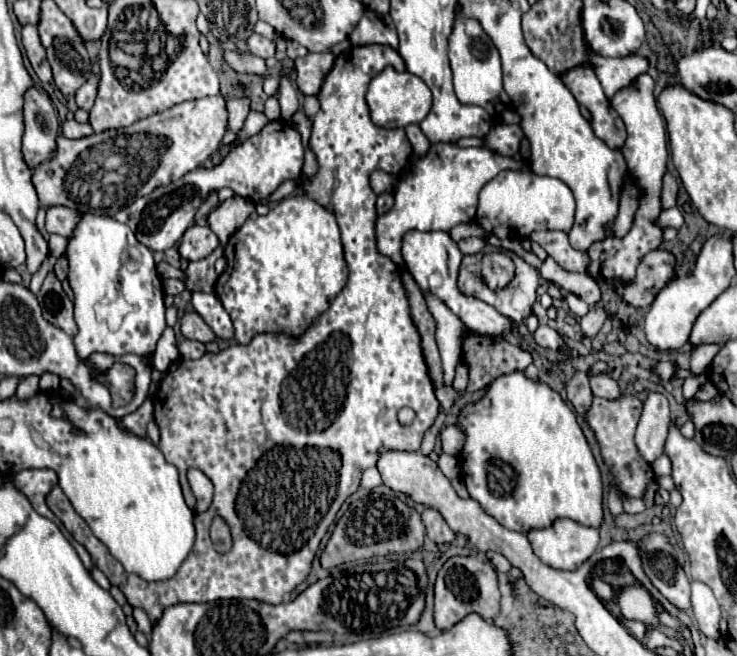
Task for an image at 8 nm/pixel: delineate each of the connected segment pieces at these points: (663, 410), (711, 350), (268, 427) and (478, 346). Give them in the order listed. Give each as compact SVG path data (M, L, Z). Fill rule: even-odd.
M647 391L647 399L643 401L643 413L635 435L639 453L647 463L653 463L663 453L669 425L671 417L667 397L663 393Z
M699 345L693 353L691 353L691 373L693 375L703 375L703 371L707 369L707 365L713 361L715 353L719 351L717 345Z
M351 47L337 55L317 95L321 111L313 119L311 149L317 155L319 171L313 175L311 183L303 185L303 189L311 199L319 201L337 217L345 261L349 267L345 289L331 299L329 309L321 313L299 337L291 337L287 333L259 333L247 345L237 343L219 353L205 353L195 361L177 359L171 363L169 371L159 381L157 393L153 395L155 421L161 431L159 449L165 459L179 469L187 505L193 509L193 493L185 477L189 467L201 469L215 485L211 507L203 513L195 513L197 539L179 571L171 579L157 583L149 583L139 575L127 573L109 549L91 533L89 525L75 513L61 487L53 487L47 495L49 509L63 521L75 541L89 551L93 565L107 575L111 585L119 587L125 597L129 597L131 607L141 607L149 615L151 623L161 617L165 607L177 603L211 603L217 599L257 599L271 605L281 603L285 593L291 593L307 579L321 539L325 537L343 501L357 491L361 473L367 467L375 467L381 451L417 451L423 433L439 415L439 401L427 375L419 331L411 321L409 301L399 269L375 247L377 195L369 187L369 175L371 171L381 169L393 177L403 177L413 151L403 129L375 127L369 117L365 103L367 85L387 65L393 65L399 73L405 71L405 61L393 47ZM401 407L411 407L415 411L415 421L411 425L401 425L397 421L397 411ZM217 515L223 517L233 531L233 547L227 553L217 553L209 539L209 517Z
M469 331L463 337L461 353L463 361L467 359L469 369L469 385L465 389L467 395L487 387L499 375L525 369L531 363L531 353L527 349L509 343L501 335L489 337Z

